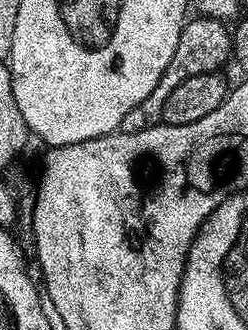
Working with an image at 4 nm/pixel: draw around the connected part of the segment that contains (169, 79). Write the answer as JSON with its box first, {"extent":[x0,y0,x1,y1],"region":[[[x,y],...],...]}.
{"extent":[119,16,232,134],"region":[[[203,16],[189,17],[182,28],[182,36],[178,36],[178,48],[174,48],[174,56],[170,60],[166,72],[162,72],[162,80],[158,80],[158,84],[154,84],[154,92],[150,92],[150,96],[146,96],[146,100],[142,100],[142,104],[130,108],[130,112],[126,112],[126,116],[122,116],[119,133],[134,134],[157,125],[162,119],[162,107],[166,105],[166,99],[169,98],[170,92],[174,92],[174,88],[178,88],[178,84],[190,80],[192,76],[223,71],[225,69],[223,66],[227,62],[229,65],[231,58],[232,36],[229,27],[221,19]]]}

